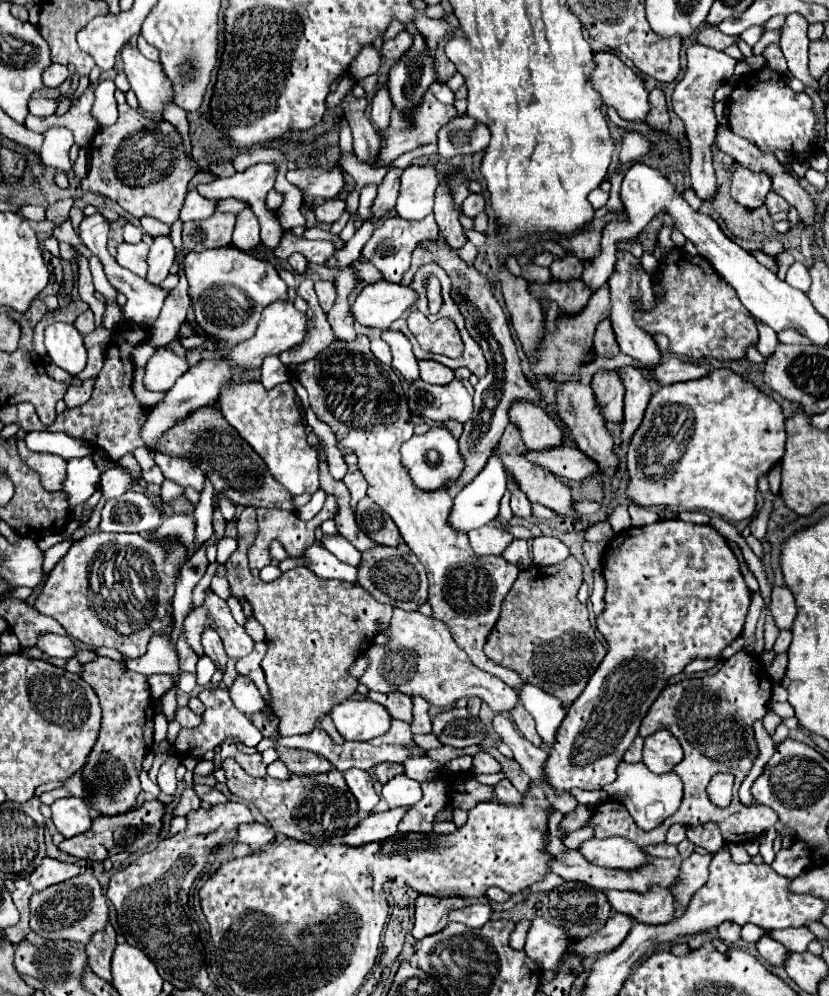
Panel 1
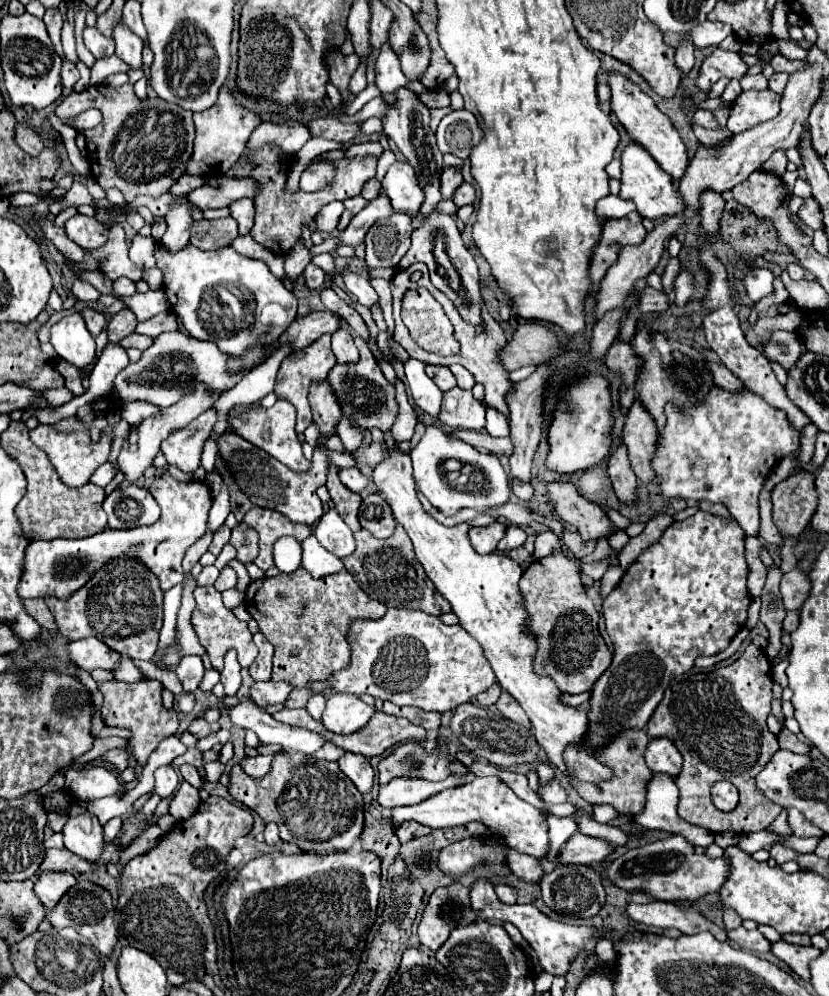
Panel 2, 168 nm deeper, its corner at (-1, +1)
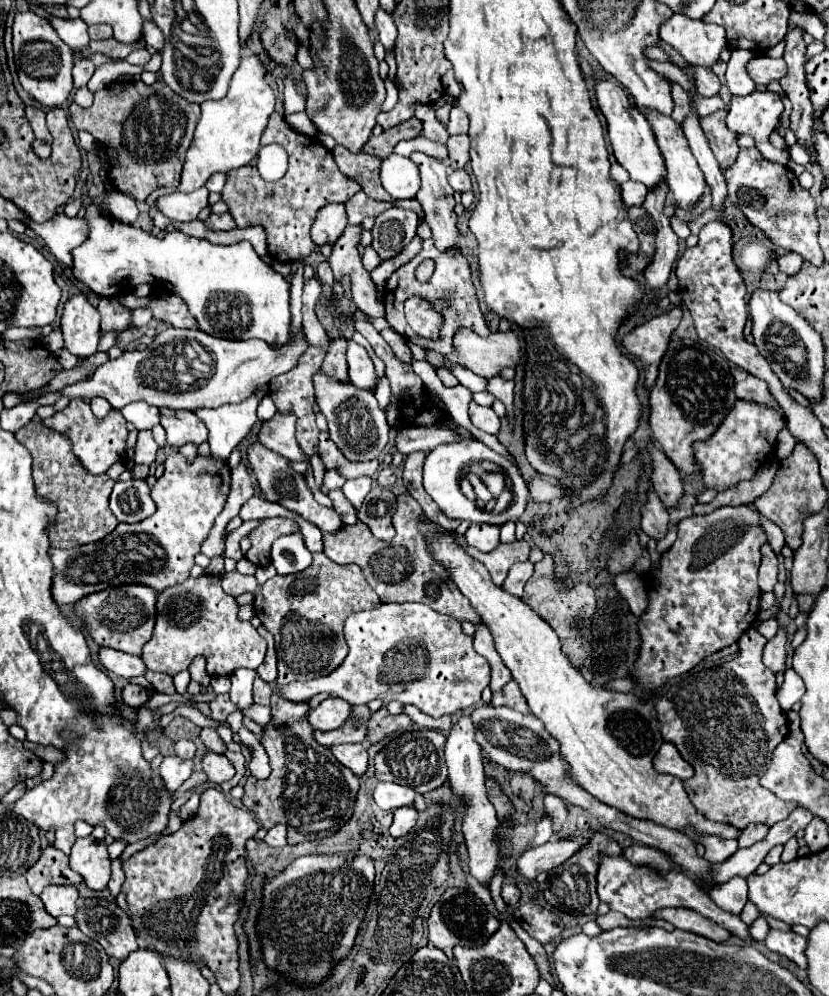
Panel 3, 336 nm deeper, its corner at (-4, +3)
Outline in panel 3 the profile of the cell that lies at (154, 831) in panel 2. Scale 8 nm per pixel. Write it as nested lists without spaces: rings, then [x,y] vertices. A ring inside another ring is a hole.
[[[116,859],[116,861],[112,861],[112,879],[110,879],[110,885],[108,885],[114,899],[118,897],[122,883],[124,883],[124,871],[122,871],[122,863]]]

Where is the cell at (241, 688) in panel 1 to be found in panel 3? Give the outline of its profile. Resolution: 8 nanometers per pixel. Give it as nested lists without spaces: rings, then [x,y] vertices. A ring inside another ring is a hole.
[[[384,603],[378,609],[352,613],[346,619],[344,633],[350,645],[350,653],[344,663],[330,675],[280,687],[280,691],[286,693],[286,699],[306,701],[318,693],[330,693],[354,705],[362,705],[372,699],[380,699],[384,703],[402,701],[406,705],[416,705],[430,717],[442,717],[478,705],[484,687],[490,683],[490,665],[486,665],[486,659],[472,649],[472,637],[462,633],[460,623],[454,617],[440,615],[424,603]]]

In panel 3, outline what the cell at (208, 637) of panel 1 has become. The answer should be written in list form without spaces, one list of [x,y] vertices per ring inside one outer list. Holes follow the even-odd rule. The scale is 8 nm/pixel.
[[[236,669],[230,679],[232,679],[232,689],[230,689],[230,699],[232,703],[242,711],[250,705],[254,705],[252,701],[252,683],[254,683],[256,671],[252,669]]]

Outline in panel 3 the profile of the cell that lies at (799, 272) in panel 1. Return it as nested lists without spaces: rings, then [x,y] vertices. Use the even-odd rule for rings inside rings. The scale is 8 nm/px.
[[[786,253],[786,255],[780,255],[778,259],[778,269],[786,275],[794,275],[798,273],[798,269],[802,267],[802,257],[798,253]]]

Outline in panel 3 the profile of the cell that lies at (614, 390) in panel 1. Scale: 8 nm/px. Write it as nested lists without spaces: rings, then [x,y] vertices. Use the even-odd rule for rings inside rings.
[[[672,307],[670,311],[648,319],[644,325],[636,327],[632,333],[628,333],[622,339],[622,345],[626,347],[626,351],[642,361],[646,387],[650,387],[656,381],[658,365],[664,353],[668,351],[670,335],[678,327],[680,319],[682,319],[682,309]]]

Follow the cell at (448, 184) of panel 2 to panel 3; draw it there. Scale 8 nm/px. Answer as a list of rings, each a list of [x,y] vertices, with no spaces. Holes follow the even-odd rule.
[[[468,135],[450,137],[450,139],[446,141],[446,147],[448,147],[448,151],[450,151],[450,167],[452,167],[452,169],[464,167],[464,165],[468,163],[468,149],[470,149]]]

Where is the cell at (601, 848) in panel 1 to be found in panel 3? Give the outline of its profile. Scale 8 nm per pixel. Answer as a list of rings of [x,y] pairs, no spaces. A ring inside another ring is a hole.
[[[554,839],[546,845],[534,847],[518,857],[516,871],[528,879],[534,881],[542,871],[550,871],[556,865],[564,863],[572,853],[580,849],[580,843],[574,839]]]

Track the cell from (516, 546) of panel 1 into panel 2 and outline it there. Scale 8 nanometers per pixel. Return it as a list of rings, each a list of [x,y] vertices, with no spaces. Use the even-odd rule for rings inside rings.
[[[509,525],[507,527],[507,535],[505,535],[505,539],[499,543],[499,551],[509,551],[509,549],[517,549],[517,547],[521,547],[523,543],[525,543],[525,539],[527,539],[527,533],[519,527],[519,525]]]

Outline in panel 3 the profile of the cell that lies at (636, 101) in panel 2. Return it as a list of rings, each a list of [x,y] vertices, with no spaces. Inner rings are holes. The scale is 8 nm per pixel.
[[[646,111],[644,113],[648,123],[652,125],[652,131],[656,135],[656,141],[658,141],[658,147],[662,151],[662,157],[666,161],[666,171],[668,171],[668,187],[670,191],[674,193],[674,199],[676,199],[676,205],[682,207],[682,209],[692,209],[700,199],[702,199],[702,193],[706,191],[706,181],[700,173],[700,167],[698,163],[694,161],[694,155],[690,153],[690,147],[688,147],[688,141],[686,141],[686,135],[682,133],[682,127],[670,119],[670,117],[664,117],[662,113],[654,113],[654,111]]]

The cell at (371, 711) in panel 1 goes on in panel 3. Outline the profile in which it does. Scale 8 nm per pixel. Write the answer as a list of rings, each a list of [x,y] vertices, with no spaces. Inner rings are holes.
[[[330,697],[330,699],[322,701],[316,709],[310,709],[308,723],[316,731],[332,731],[332,729],[338,729],[338,725],[342,725],[342,721],[346,721],[346,717],[350,717],[348,713],[350,713],[348,701]]]

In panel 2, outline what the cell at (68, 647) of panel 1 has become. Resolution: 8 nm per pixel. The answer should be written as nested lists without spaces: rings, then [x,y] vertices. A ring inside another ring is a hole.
[[[95,637],[69,641],[67,651],[69,651],[71,663],[75,663],[77,667],[81,667],[85,671],[91,671],[91,669],[97,669],[97,667],[109,671],[119,661],[119,655]]]

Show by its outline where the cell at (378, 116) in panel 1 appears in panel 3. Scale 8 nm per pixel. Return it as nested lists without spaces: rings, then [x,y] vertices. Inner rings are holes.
[[[380,7],[380,9],[376,11],[374,23],[376,23],[378,39],[384,43],[386,49],[392,49],[392,47],[394,47],[394,41],[396,41],[396,25],[394,25],[394,21],[392,21],[392,15]]]

